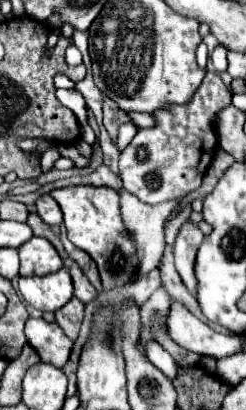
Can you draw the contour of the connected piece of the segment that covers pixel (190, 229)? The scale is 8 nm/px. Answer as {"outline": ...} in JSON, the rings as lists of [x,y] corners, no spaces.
{"outline":[[[185,220],[183,226],[179,228],[175,242],[173,242],[173,254],[175,254],[175,268],[179,272],[179,276],[183,278],[187,290],[191,294],[195,294],[195,274],[193,274],[193,264],[195,264],[195,256],[197,256],[197,248],[203,242],[205,234],[201,232],[199,224]]]}

